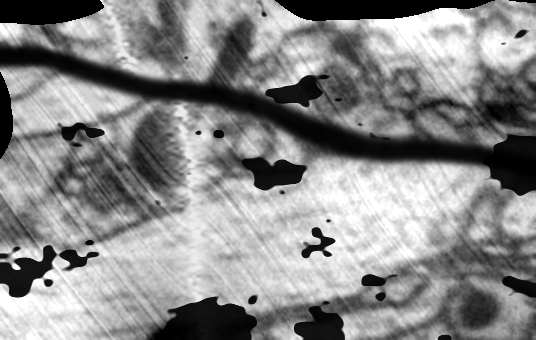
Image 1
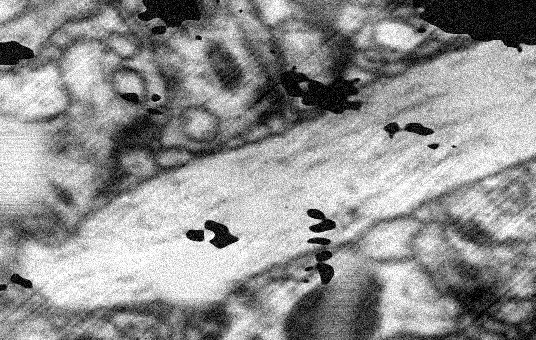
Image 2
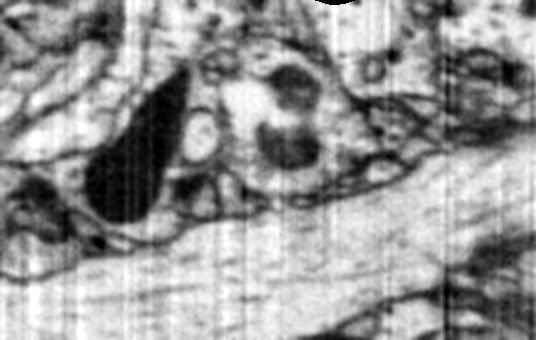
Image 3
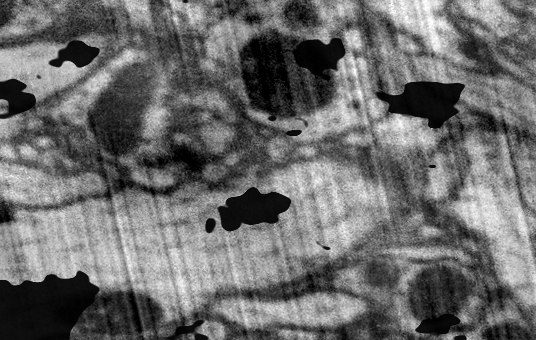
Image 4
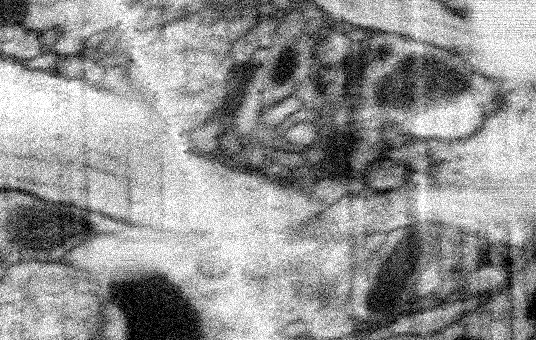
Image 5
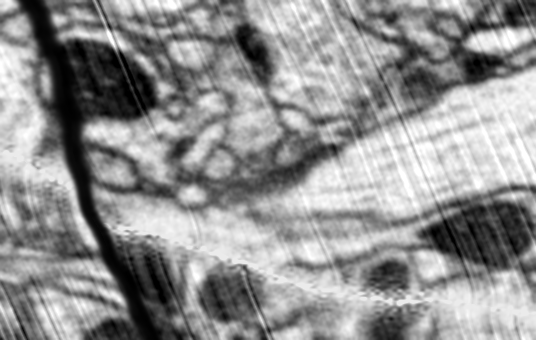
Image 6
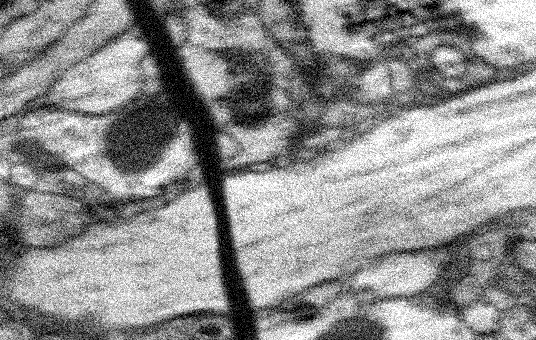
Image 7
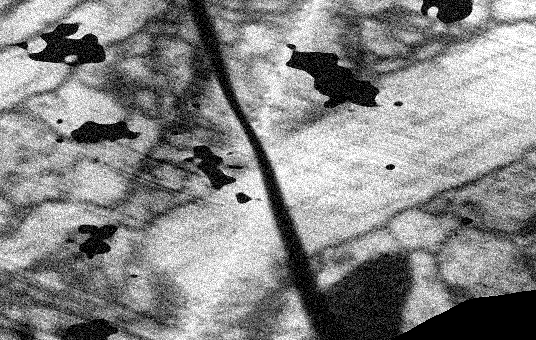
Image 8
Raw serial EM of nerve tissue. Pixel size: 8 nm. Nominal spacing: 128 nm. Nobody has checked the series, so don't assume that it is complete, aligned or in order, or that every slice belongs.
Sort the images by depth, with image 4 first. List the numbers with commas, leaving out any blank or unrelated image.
4, 1, 3, 7, 2, 8, 5, 6

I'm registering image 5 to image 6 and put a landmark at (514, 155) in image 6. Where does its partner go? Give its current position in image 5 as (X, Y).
(10, 149)

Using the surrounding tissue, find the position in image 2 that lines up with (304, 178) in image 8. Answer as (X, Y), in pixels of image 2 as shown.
(290, 175)

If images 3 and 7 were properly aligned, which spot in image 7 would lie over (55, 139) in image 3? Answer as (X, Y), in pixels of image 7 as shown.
(62, 97)

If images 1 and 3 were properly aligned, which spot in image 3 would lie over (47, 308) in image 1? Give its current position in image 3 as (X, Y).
(3, 332)

